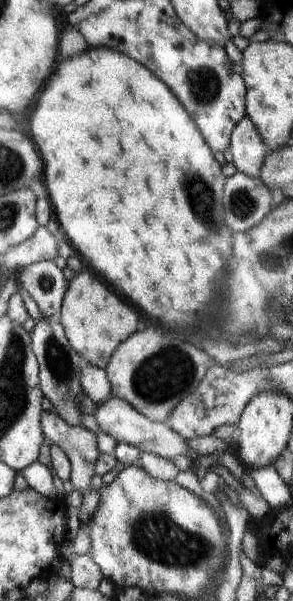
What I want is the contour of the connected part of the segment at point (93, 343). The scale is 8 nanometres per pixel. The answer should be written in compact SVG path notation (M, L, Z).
M87 271L76 272L71 279L57 319L73 350L88 364L103 370L106 370L113 351L142 328L139 315L129 305L129 301Z

